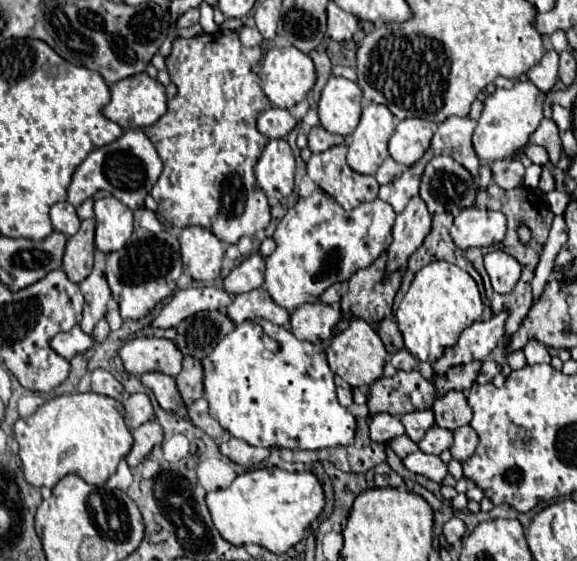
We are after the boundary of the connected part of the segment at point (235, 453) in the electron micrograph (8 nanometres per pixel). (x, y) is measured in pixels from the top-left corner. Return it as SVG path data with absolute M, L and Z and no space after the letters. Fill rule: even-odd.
M233 437L227 443L221 443L219 449L221 449L221 453L225 457L229 457L233 463L243 465L243 467L259 465L271 455L271 449L267 449L267 447L253 447L253 445L245 443L245 441L233 439Z

